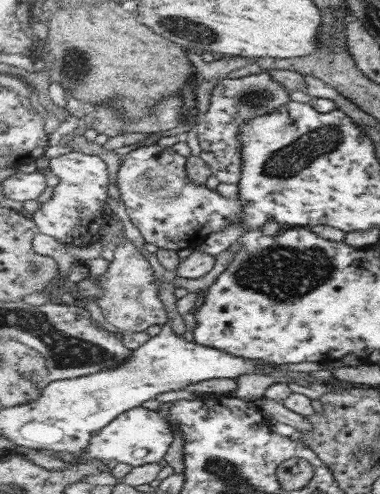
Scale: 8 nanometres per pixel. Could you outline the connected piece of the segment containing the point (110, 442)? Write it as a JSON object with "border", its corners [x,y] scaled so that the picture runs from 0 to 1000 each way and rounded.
{"border":[[[361,824],[318,838],[282,864],[255,874],[239,887],[224,919],[203,923],[203,929],[211,935],[224,933],[224,929],[229,933],[276,933],[287,939],[313,935],[339,939],[353,947],[368,941],[418,937],[442,923],[445,913],[453,911],[455,895],[455,864],[447,862],[445,850],[426,842],[426,836],[418,836],[413,828]]]}

